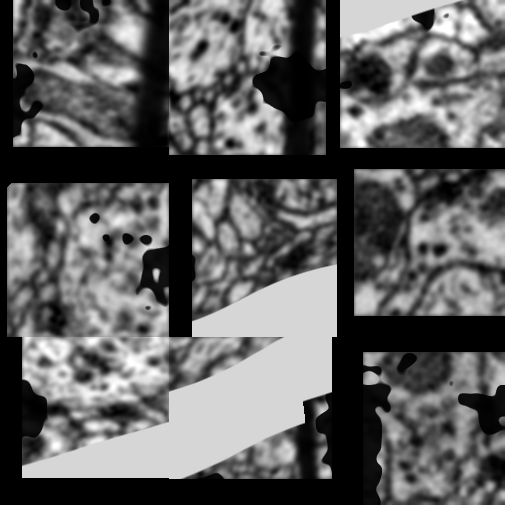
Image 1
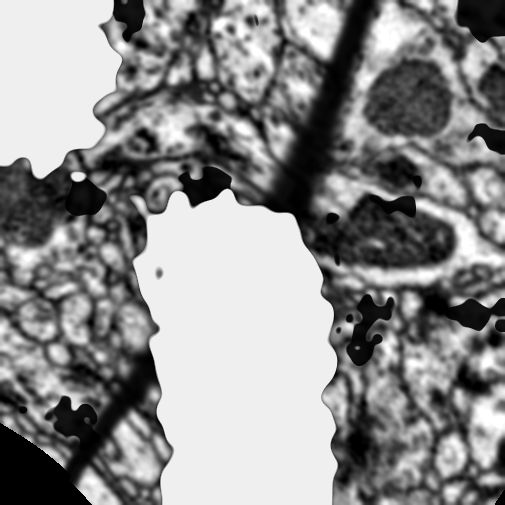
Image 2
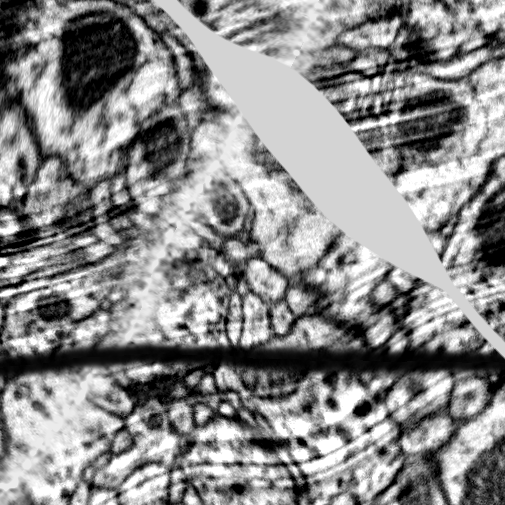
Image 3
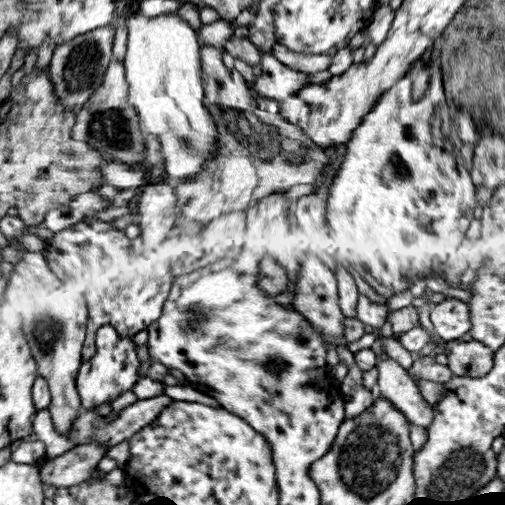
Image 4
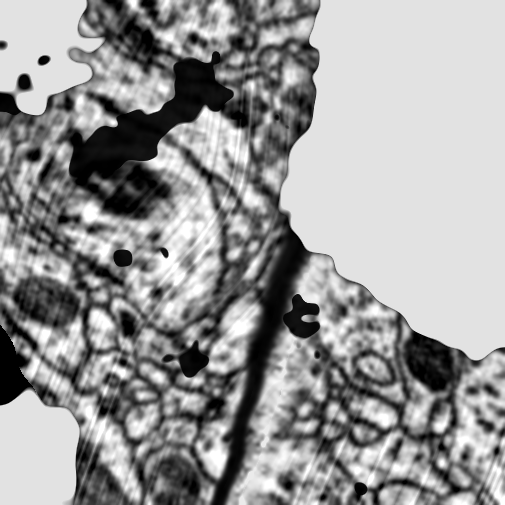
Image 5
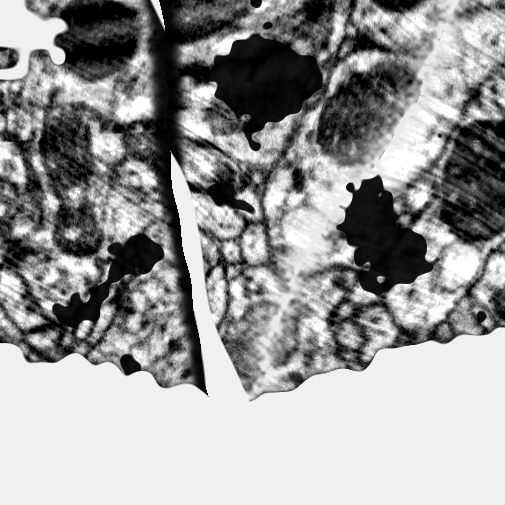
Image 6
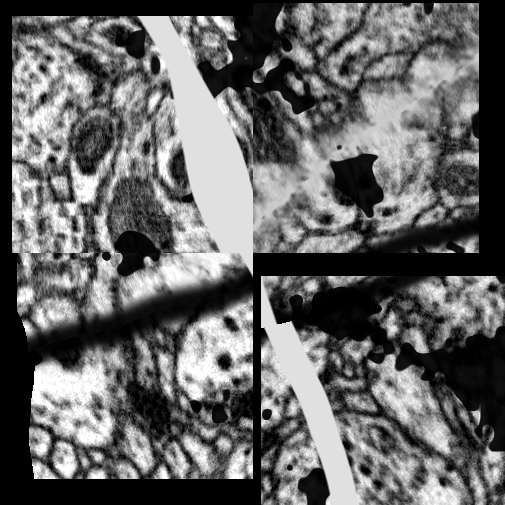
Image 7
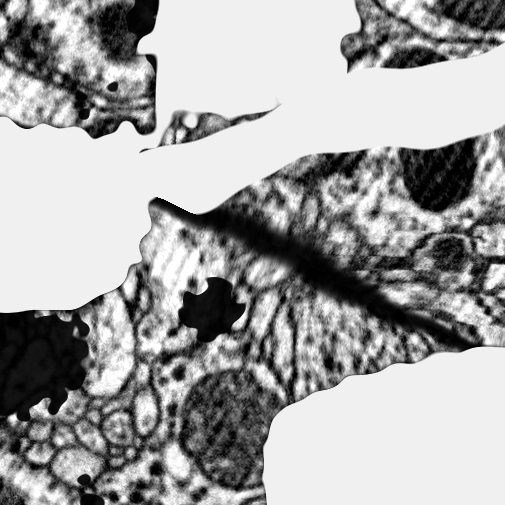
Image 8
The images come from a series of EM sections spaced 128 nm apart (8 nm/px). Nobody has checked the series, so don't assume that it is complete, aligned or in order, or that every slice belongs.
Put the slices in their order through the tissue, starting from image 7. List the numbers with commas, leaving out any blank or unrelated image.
7, 2, 1, 4, 5, 3, 8, 6

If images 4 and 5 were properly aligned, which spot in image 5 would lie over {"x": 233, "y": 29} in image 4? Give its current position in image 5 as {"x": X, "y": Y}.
{"x": 264, "y": 44}

